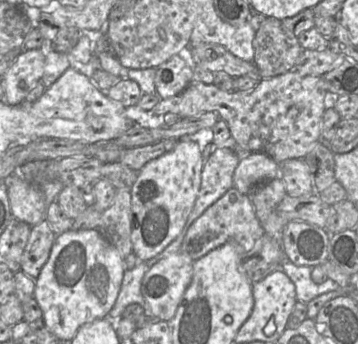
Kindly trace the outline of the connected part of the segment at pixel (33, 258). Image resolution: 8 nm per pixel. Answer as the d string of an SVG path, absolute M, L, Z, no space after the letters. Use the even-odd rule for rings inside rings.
M46 220L31 227L30 236L25 246L21 270L29 277L36 279L50 256L56 235Z

